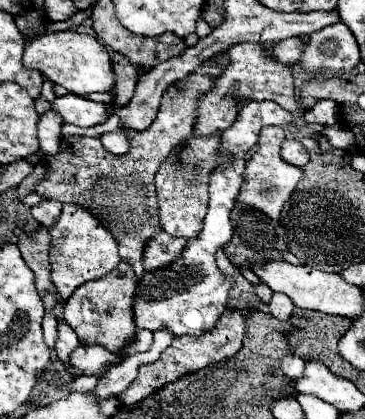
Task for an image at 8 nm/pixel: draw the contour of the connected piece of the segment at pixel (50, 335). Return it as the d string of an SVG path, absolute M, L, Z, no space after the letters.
M44 312L42 328L44 328L44 340L46 340L46 344L50 348L54 348L54 340L56 340L56 316L54 316L54 312Z

